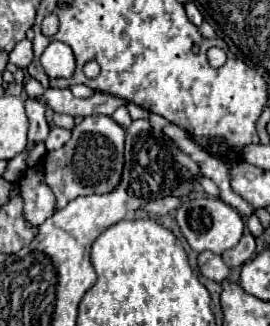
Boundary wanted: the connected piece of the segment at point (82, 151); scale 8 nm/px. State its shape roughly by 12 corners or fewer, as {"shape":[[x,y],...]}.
{"shape":[[84,117],[44,157],[56,209],[106,195],[124,169],[124,129]]}

